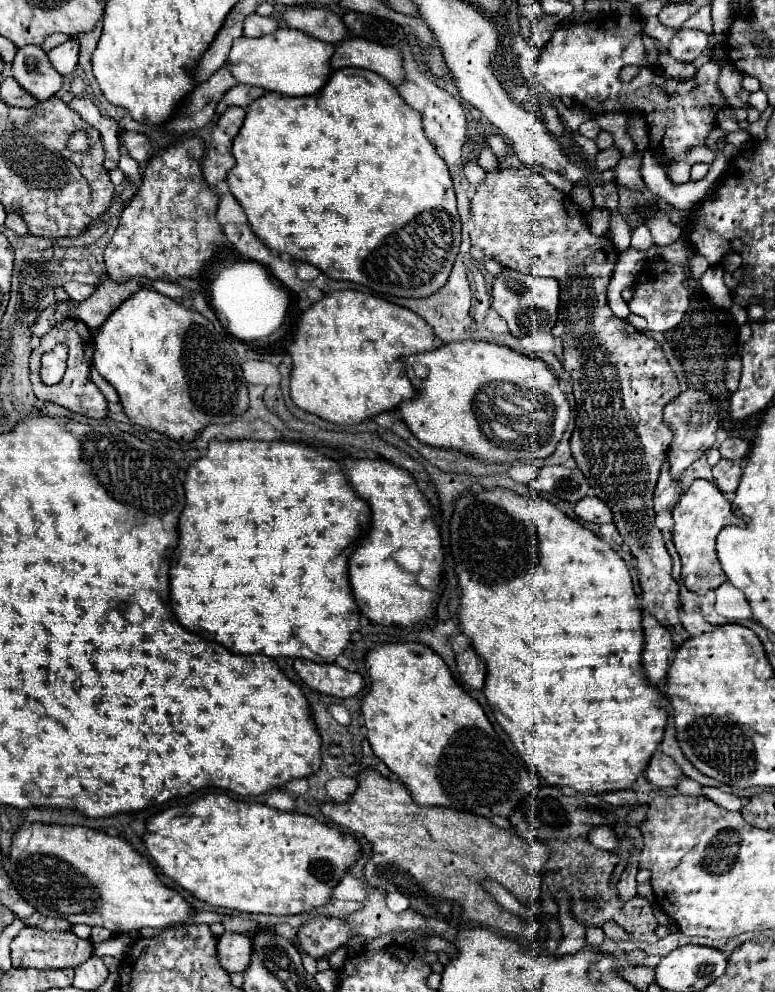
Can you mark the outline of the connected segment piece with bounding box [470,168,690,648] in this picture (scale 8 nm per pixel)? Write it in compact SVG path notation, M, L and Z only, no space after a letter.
M510 168L486 174L484 184L480 184L472 196L472 222L476 230L470 230L474 246L480 246L486 256L498 260L502 266L526 274L550 276L560 282L560 312L558 322L552 328L552 336L562 338L564 346L564 370L572 374L572 386L576 396L576 428L572 432L570 448L578 464L578 470L586 476L594 494L604 500L614 512L614 524L630 546L636 560L640 588L642 588L642 608L650 612L662 626L666 626L678 648L682 640L690 638L680 622L678 604L678 582L672 578L672 558L666 552L662 532L654 524L654 488L660 468L666 460L668 444L672 442L672 430L664 424L662 412L664 404L670 404L678 394L678 380L672 372L660 344L628 326L624 320L616 318L608 308L606 288L610 274L614 270L618 250L608 240L608 236L594 236L582 218L582 210L572 202L570 196L556 190L546 182L540 172L530 168Z

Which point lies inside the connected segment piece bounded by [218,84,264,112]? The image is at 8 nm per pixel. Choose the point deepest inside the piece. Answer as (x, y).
(240, 95)

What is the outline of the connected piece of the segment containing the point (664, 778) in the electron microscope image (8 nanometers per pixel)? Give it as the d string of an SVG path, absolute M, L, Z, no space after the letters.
M658 750L652 756L652 762L648 764L644 776L658 788L672 788L672 786L676 786L676 780L682 776L682 770L670 756L666 756L664 752Z

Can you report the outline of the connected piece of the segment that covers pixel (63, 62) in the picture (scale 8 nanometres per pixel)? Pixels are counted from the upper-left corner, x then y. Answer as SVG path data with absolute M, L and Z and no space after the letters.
M70 38L68 42L64 42L64 44L60 44L58 48L50 50L48 56L50 56L52 66L54 66L62 76L68 76L68 74L76 68L76 64L78 64L78 52L80 52L78 40Z

